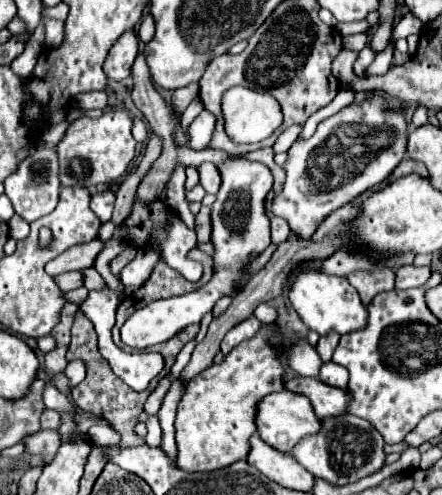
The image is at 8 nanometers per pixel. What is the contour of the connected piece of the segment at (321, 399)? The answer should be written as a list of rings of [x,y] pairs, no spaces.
[[[293,377],[285,381],[285,387],[295,393],[307,395],[319,419],[345,415],[351,403],[349,391],[343,391],[339,387],[329,387],[327,383],[321,383],[321,379],[317,377]]]

